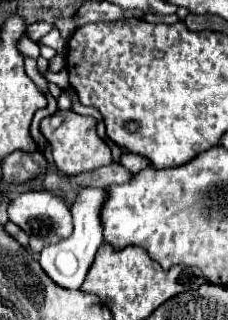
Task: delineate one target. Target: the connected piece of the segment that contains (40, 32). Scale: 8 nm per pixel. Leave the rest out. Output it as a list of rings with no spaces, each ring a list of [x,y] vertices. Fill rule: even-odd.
[[[38,21],[36,23],[32,23],[32,25],[28,25],[28,37],[35,42],[42,38],[44,35],[49,33],[52,29],[52,25],[44,22],[44,21]]]

